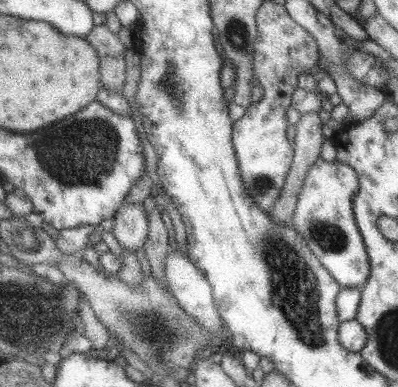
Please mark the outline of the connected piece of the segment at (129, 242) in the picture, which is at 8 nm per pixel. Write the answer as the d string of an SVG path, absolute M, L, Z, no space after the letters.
M124 203L115 211L111 234L117 244L135 252L147 241L148 219L141 203Z

